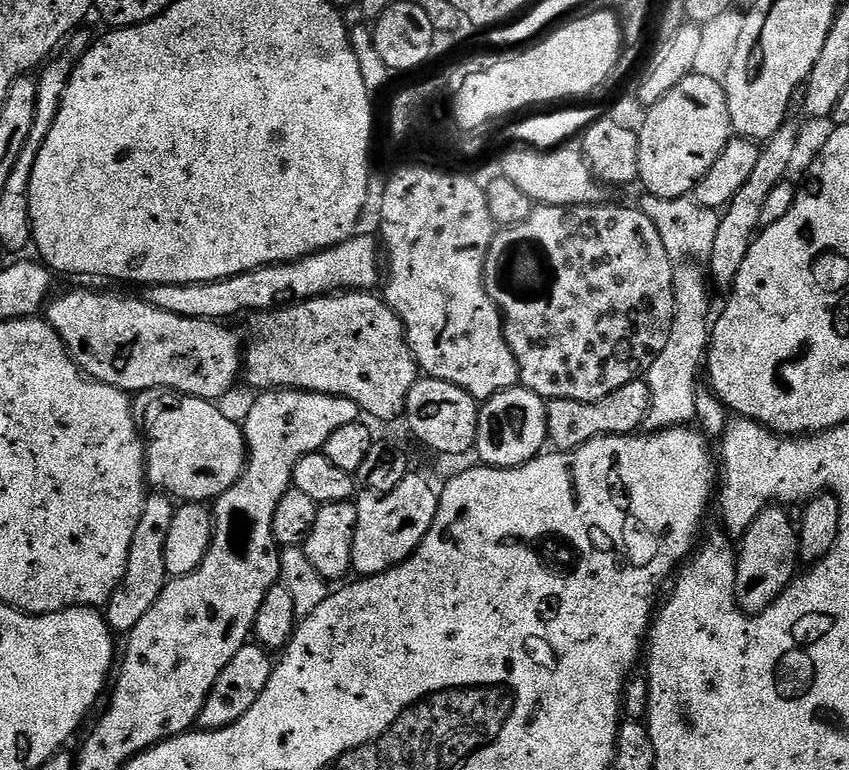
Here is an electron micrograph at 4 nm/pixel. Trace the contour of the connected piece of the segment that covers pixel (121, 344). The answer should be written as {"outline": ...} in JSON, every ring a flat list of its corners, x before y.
{"outline":[[76,288,58,296,47,305,48,324,62,338,69,356,81,372,93,380,121,388,129,394,171,390,185,396,220,402,235,386,236,379,241,379,242,340,223,323,182,318,150,306,143,298,135,300,132,296,111,296,108,292,91,292,88,288]]}

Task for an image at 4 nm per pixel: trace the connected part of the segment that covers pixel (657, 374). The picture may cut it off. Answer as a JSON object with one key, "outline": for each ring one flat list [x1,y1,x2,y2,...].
{"outline":[[641,195,638,207,641,212,658,226,658,234,662,237,662,246,666,246,666,254,672,259,672,273,674,274,674,322,670,326,670,338,666,338,666,346,658,358,654,358,650,369,650,383,652,386,652,405,648,411,646,421,647,427,652,430,662,428,675,428,677,426,688,426,695,421,695,390,698,387,696,375,701,375,702,365,706,360,706,353,710,343,710,316,708,320,708,288,709,277,705,269,699,268,694,261,688,260,691,256,702,256,708,258,717,237,721,213,714,208,702,206,698,201,692,199,691,195,679,196,678,198,658,198,657,196]]}

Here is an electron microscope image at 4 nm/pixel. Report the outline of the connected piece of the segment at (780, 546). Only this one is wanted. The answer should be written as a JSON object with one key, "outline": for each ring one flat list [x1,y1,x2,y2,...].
{"outline":[[780,506,761,510,738,541,736,554,736,604,745,614,764,612,792,583,796,572,796,552,801,551,798,528]]}

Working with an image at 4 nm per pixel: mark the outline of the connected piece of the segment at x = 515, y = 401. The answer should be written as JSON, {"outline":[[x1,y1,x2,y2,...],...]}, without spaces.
{"outline":[[523,386,507,388,491,396,479,405,478,434,475,455,480,455,479,463,489,468,517,468,536,459,545,451,548,438,548,405,541,396]]}

